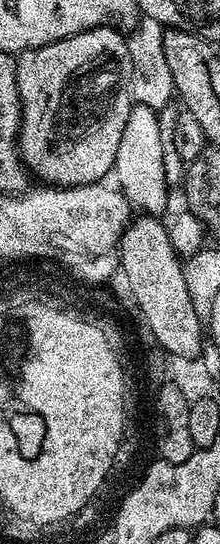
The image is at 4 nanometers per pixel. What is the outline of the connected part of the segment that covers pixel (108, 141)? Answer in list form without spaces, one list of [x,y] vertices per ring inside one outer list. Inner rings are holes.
[[[108,24],[83,30],[58,42],[26,50],[17,58],[17,87],[21,97],[19,149],[25,169],[53,188],[89,186],[113,170],[131,109],[131,56],[126,35]]]

